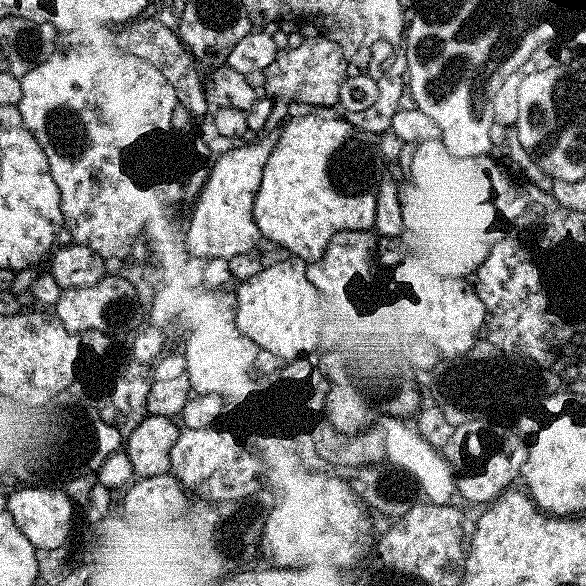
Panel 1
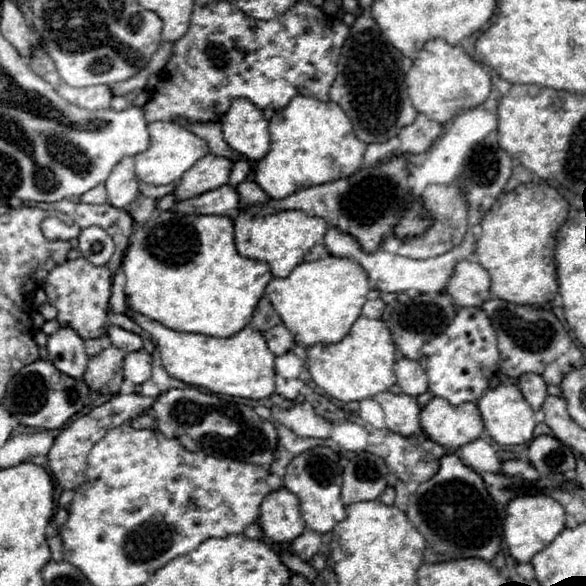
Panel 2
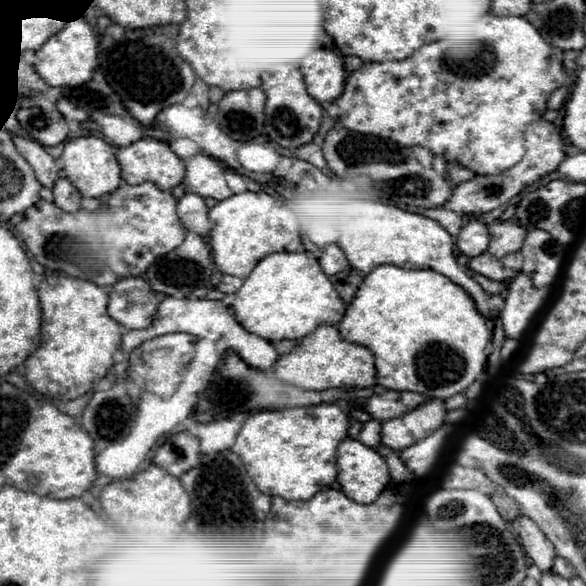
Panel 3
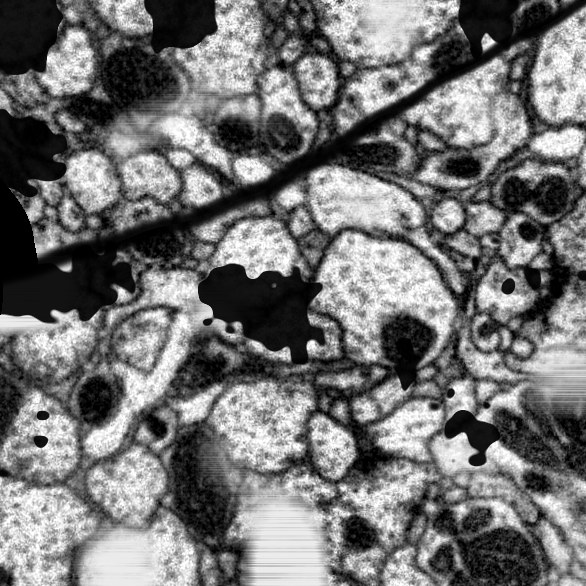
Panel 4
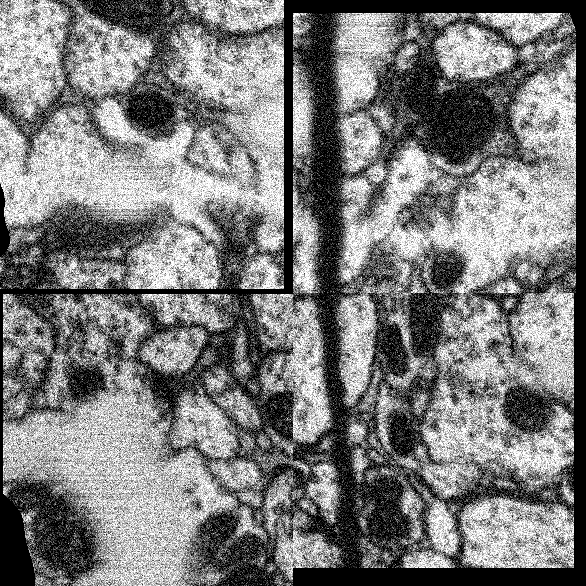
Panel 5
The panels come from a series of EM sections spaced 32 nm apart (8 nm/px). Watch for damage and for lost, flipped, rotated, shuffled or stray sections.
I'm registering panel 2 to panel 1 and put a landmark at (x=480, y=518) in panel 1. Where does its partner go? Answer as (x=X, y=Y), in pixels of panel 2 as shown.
(x=506, y=78)

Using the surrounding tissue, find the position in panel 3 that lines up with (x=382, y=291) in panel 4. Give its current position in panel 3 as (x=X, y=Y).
(x=415, y=321)

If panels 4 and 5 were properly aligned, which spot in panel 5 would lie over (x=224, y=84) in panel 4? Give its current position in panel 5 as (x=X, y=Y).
(x=466, y=213)

